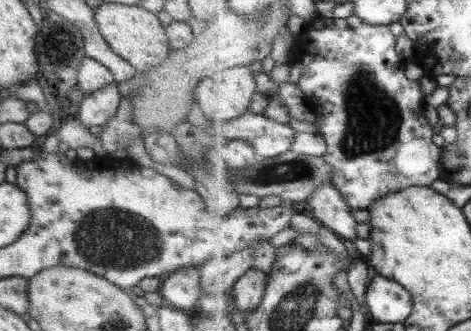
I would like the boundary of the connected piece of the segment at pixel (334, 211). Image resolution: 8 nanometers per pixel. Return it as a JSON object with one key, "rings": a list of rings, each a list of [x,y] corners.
{"rings":[[[331,180],[319,186],[308,203],[309,211],[325,226],[338,231],[347,241],[359,238],[357,219],[353,208],[345,201],[343,194]]]}

